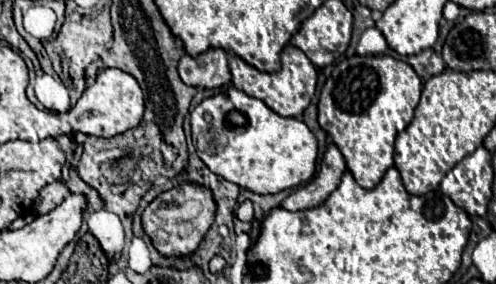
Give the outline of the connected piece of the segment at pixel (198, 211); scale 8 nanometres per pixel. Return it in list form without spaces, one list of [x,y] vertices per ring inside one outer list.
[[[182,182],[176,188],[170,188],[158,194],[142,212],[142,228],[152,240],[154,248],[166,258],[188,258],[198,252],[206,232],[214,224],[216,200],[208,186],[194,182]]]

